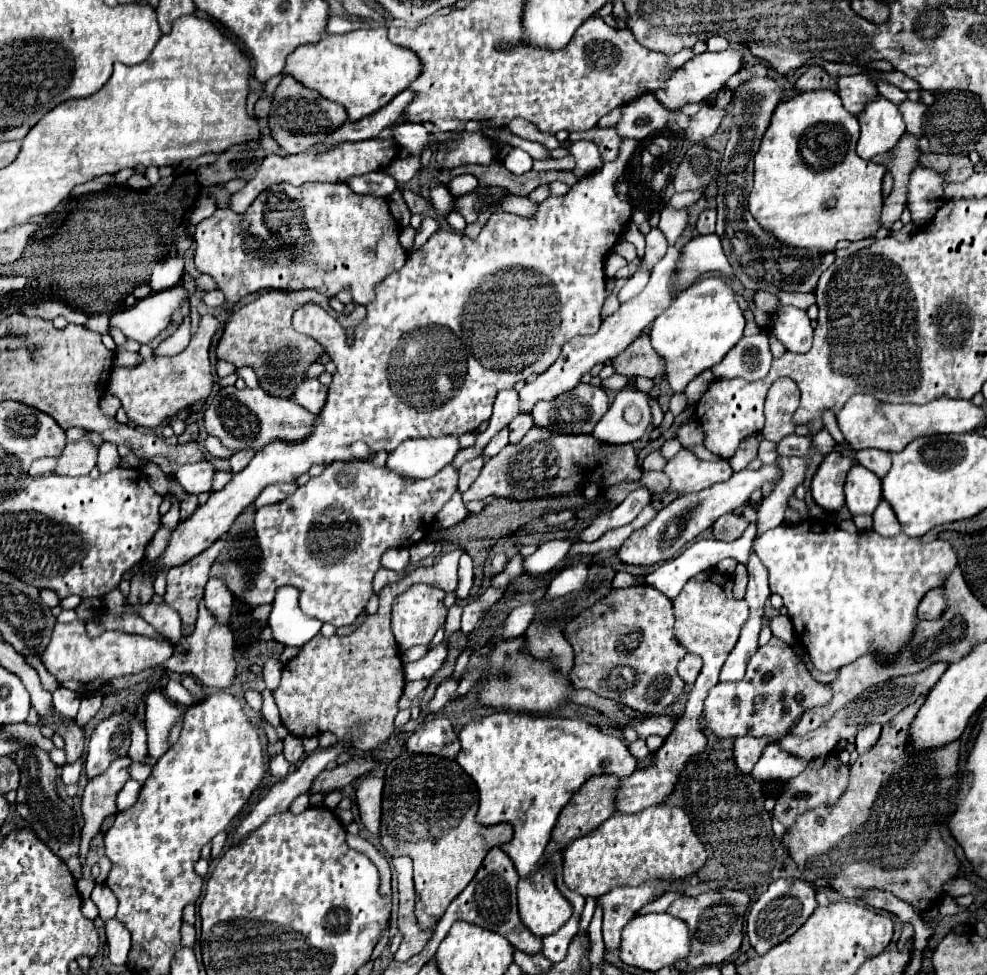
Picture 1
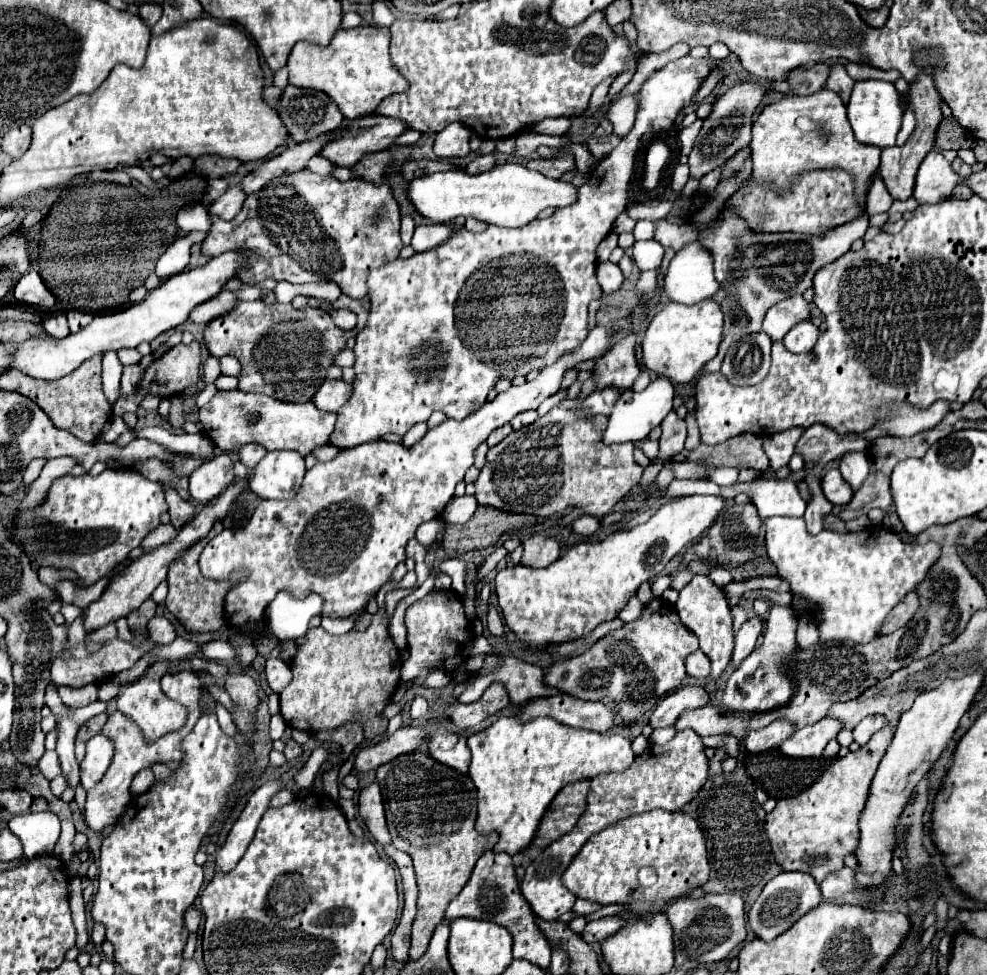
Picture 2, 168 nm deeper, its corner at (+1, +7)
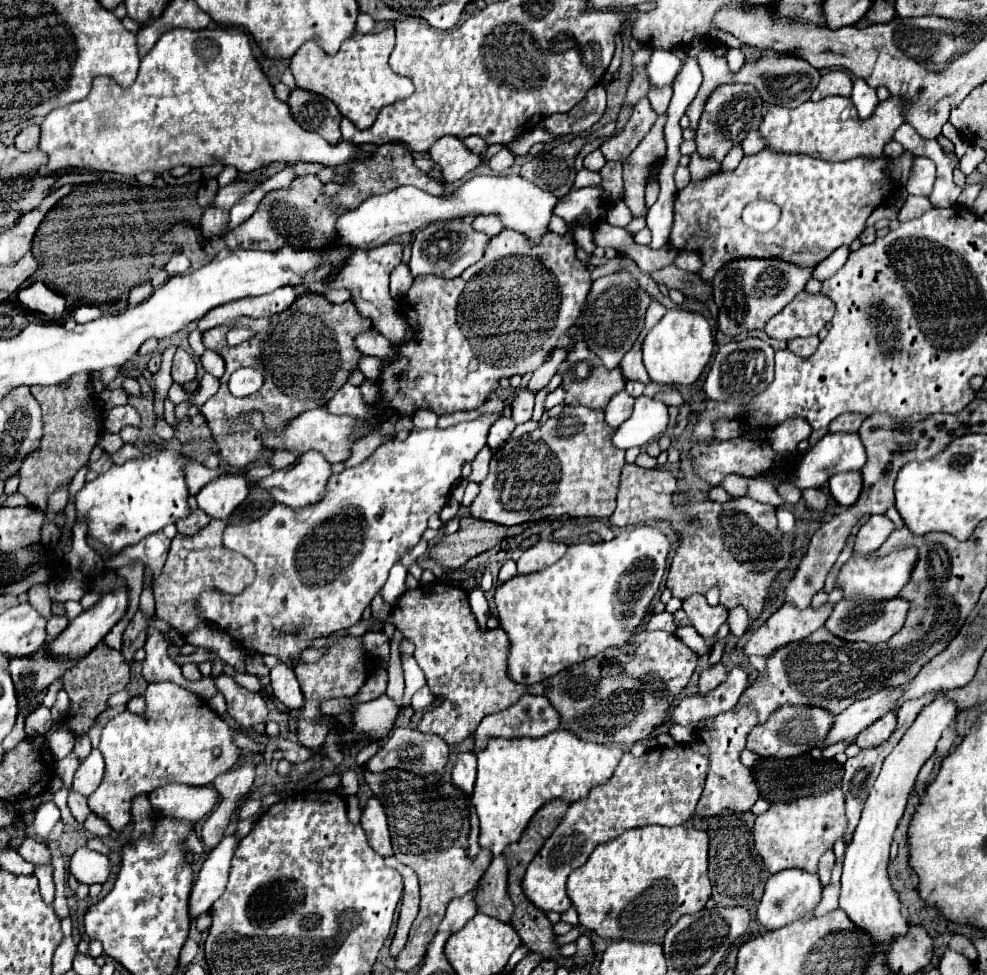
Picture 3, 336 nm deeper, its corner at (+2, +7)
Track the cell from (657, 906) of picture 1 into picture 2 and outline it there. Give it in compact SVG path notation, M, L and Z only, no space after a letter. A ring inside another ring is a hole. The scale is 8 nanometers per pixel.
M605 917L605 919L599 919L599 921L589 921L587 927L581 933L581 939L585 943L603 941L605 937L613 935L621 925L623 925L623 919L621 917Z

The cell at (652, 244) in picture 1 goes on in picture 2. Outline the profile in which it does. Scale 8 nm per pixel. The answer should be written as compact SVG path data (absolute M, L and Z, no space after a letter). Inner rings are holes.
M667 219L655 221L655 241L659 241L663 247L671 247L673 251L679 251L679 247L685 247L691 241L697 241L697 233L693 233L695 231L689 223L675 225Z

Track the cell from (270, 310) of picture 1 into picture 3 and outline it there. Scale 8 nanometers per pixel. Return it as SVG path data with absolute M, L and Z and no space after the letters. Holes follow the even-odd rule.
M308 293L300 295L290 305L290 309L276 313L272 317L262 319L240 317L232 325L208 329L202 335L204 347L224 357L226 371L220 379L218 393L210 397L200 407L200 411L208 421L214 441L218 443L220 457L228 465L242 469L244 465L260 459L262 457L260 451L264 449L262 441L256 439L256 435L240 435L240 433L226 435L226 431L222 431L222 419L226 419L226 415L238 415L238 411L258 409L264 411L266 423L282 427L286 419L292 419L294 415L300 415L310 407L322 407L324 403L328 403L330 395L334 395L334 391L338 391L338 387L346 383L346 377L358 367L358 359L362 357L362 353L354 345L354 335L360 331L368 331L370 327L372 321L358 315L352 301L334 305L318 293ZM232 327L248 327L254 331L254 337L236 347L230 347L226 343L226 333ZM240 367L254 367L264 373L264 385L248 397L234 397L228 391L228 377Z

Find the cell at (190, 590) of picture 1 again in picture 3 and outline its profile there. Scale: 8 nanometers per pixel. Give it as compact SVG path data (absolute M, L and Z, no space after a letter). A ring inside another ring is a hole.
M212 519L194 535L176 535L172 539L168 559L162 567L160 577L154 581L156 617L170 623L176 631L188 635L194 631L202 619L198 613L198 597L202 591L220 593L242 593L256 577L254 565L240 553L232 553L222 547L222 531L226 519Z

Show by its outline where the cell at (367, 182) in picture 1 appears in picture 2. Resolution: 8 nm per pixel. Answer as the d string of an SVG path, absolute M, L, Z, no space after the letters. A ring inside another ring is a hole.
M315 157L305 165L305 169L309 169L311 173L319 173L319 175L331 175L335 165L329 163L325 157Z

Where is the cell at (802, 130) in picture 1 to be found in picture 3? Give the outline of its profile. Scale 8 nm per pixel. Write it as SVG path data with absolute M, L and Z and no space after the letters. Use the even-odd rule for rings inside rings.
M826 97L820 101L806 101L796 109L774 105L760 123L760 135L766 141L766 147L776 153L794 153L794 155L810 155L822 161L848 161L856 157L880 159L884 151L884 143L892 139L894 131L904 123L902 119L902 103L900 99L886 99L882 107L862 123L858 115L854 115L854 105L848 97Z

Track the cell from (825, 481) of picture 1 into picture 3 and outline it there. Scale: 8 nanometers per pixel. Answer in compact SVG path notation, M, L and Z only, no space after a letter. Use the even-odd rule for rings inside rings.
M838 473L834 475L830 481L830 495L836 499L836 503L844 505L844 507L850 507L858 495L860 495L860 489L862 489L862 475L860 473Z

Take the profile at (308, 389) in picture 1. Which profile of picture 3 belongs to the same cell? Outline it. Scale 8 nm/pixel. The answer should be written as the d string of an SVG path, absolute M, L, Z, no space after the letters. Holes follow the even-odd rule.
M344 383L334 393L334 397L326 403L326 409L332 415L352 415L352 417L364 417L366 415L362 393L356 385L350 385L350 383Z

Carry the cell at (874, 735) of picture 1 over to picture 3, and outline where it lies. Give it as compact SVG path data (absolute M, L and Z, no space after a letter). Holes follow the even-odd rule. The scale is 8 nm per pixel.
M888 713L884 717L880 717L878 721L874 721L872 725L868 725L858 737L856 737L856 745L860 749L866 749L866 747L876 747L880 743L884 743L892 731L896 727L896 715Z

